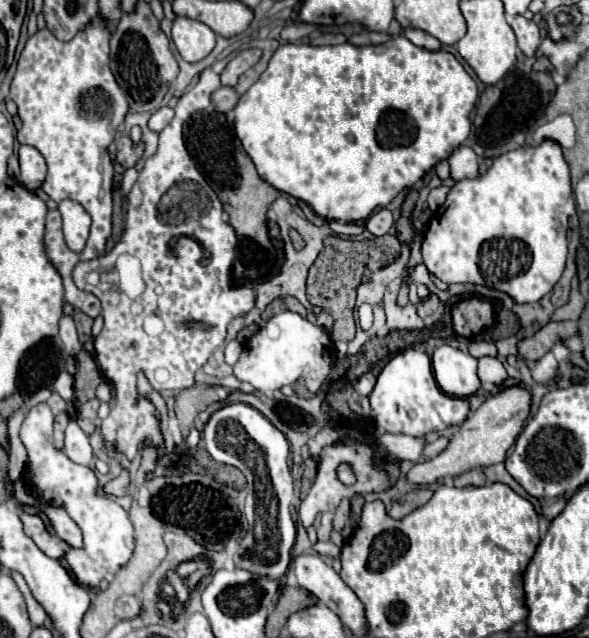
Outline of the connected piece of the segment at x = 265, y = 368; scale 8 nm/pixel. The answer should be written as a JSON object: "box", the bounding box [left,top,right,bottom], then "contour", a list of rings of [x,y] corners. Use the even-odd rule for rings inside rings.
{"box":[235,311,330,391],"contour":[[[281,311],[273,315],[245,345],[239,361],[235,363],[235,377],[253,385],[257,391],[275,391],[283,385],[293,385],[309,363],[311,347],[323,347],[321,341],[329,341],[330,336],[321,327],[315,327],[307,319],[293,311]]]}

